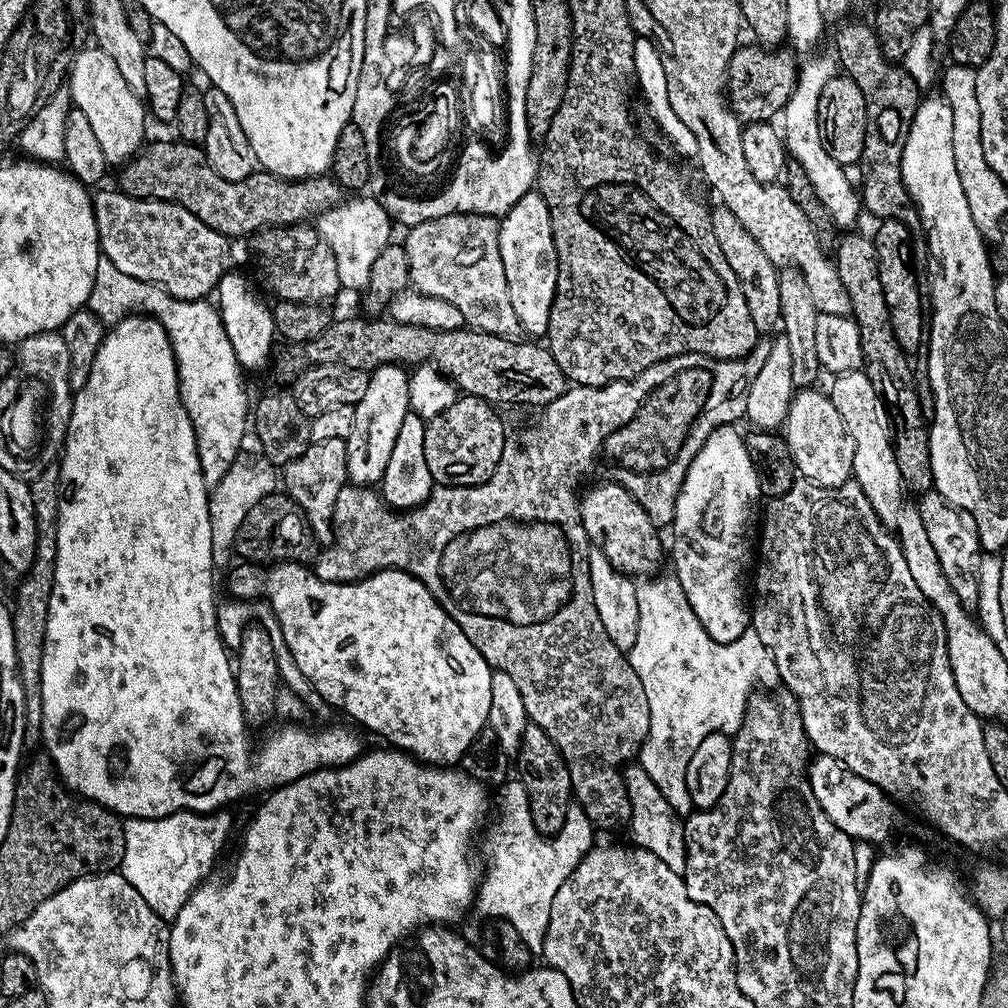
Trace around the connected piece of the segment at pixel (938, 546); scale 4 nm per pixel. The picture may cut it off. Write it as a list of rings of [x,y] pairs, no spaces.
[[[935,490],[923,493],[919,500],[920,517],[926,526],[930,546],[934,546],[934,554],[938,554],[938,562],[942,562],[942,574],[946,574],[946,582],[954,586],[954,594],[958,594],[958,598],[969,610],[975,609],[980,598],[978,570],[982,545],[974,518],[960,511],[950,502],[946,502],[946,498],[942,498],[942,494],[938,494]]]

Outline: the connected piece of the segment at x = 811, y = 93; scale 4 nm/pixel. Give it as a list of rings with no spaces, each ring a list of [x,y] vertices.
[[[812,56],[801,63],[796,77],[796,89],[786,102],[782,113],[782,135],[787,155],[795,163],[802,166],[806,178],[814,186],[820,205],[828,212],[828,220],[836,223],[840,230],[848,230],[859,216],[862,216],[862,200],[859,195],[852,193],[852,184],[848,181],[845,165],[834,162],[830,154],[826,154],[826,146],[822,146],[822,138],[818,130],[818,98],[822,98],[822,86],[834,75],[834,64],[824,56]]]

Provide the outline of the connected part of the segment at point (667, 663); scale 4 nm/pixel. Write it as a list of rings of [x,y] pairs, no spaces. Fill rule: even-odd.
[[[653,575],[634,588],[638,606],[638,638],[634,638],[634,646],[627,649],[626,655],[630,666],[634,666],[634,674],[638,674],[642,682],[642,690],[646,690],[646,702],[650,706],[650,730],[640,747],[638,763],[645,768],[666,802],[675,805],[676,796],[685,795],[686,766],[694,750],[698,750],[712,732],[734,734],[740,729],[748,701],[754,695],[752,687],[759,680],[773,679],[774,667],[770,652],[762,646],[762,638],[754,631],[743,632],[729,644],[714,642],[714,638],[706,634],[702,622],[698,622],[676,575],[660,575]]]

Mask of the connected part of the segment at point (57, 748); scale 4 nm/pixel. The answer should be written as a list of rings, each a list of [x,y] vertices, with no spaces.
[[[127,316],[124,320],[111,325],[105,331],[104,341],[98,346],[98,354],[94,354],[94,366],[90,366],[90,374],[86,378],[86,386],[75,389],[72,398],[72,413],[70,414],[70,426],[64,439],[64,451],[58,460],[60,469],[60,498],[58,506],[58,550],[56,551],[56,569],[54,570],[54,586],[48,603],[48,621],[46,622],[46,638],[44,639],[44,653],[42,654],[42,726],[40,735],[42,737],[42,748],[52,760],[56,768],[56,775],[64,781],[67,787],[71,788],[78,796],[86,800],[93,800],[95,804],[102,804],[105,808],[115,812],[121,818],[139,818],[141,820],[154,820],[158,816],[169,816],[175,812],[191,810],[194,812],[214,812],[223,809],[223,804],[232,804],[251,792],[267,794],[278,788],[285,788],[290,782],[302,778],[311,772],[319,772],[321,768],[342,768],[352,763],[361,755],[360,740],[348,728],[324,728],[320,733],[307,732],[304,726],[280,726],[277,732],[272,732],[260,744],[260,749],[252,756],[252,744],[248,741],[250,725],[244,719],[244,711],[240,705],[240,699],[236,693],[236,674],[233,661],[230,659],[229,649],[220,638],[220,632],[216,629],[216,614],[218,611],[218,599],[216,600],[216,580],[212,577],[214,565],[212,563],[212,527],[210,526],[210,510],[208,509],[208,498],[210,490],[202,478],[202,466],[198,458],[198,446],[194,426],[184,409],[184,403],[180,401],[180,383],[176,373],[176,359],[170,338],[166,330],[152,316]]]

